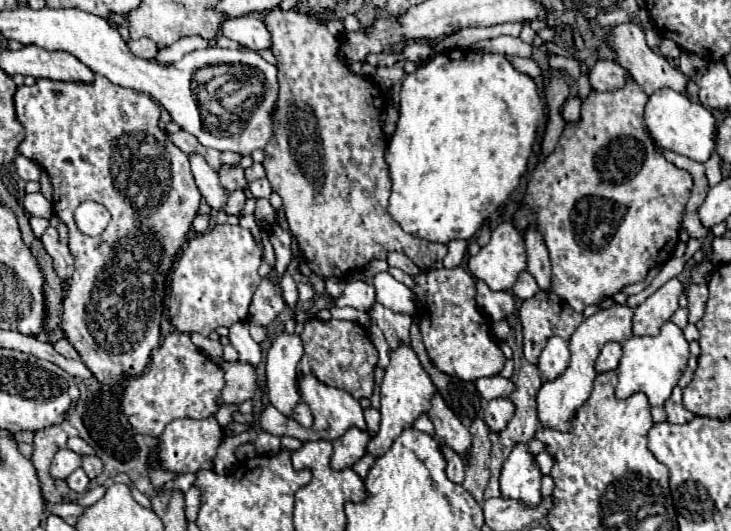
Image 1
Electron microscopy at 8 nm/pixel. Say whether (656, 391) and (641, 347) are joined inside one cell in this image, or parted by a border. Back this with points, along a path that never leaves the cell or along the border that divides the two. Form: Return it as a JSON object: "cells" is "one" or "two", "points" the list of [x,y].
{"cells":"one","points":[[645,369]]}

